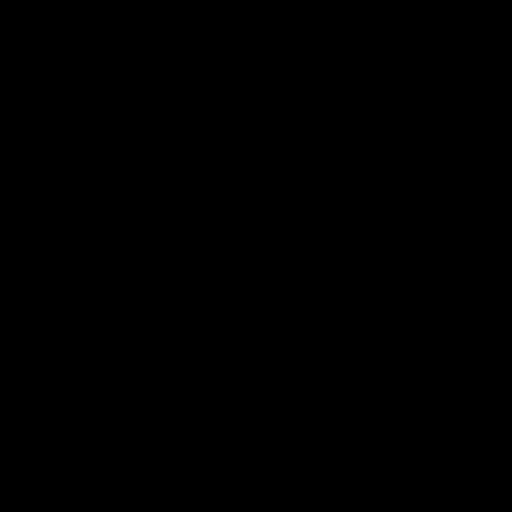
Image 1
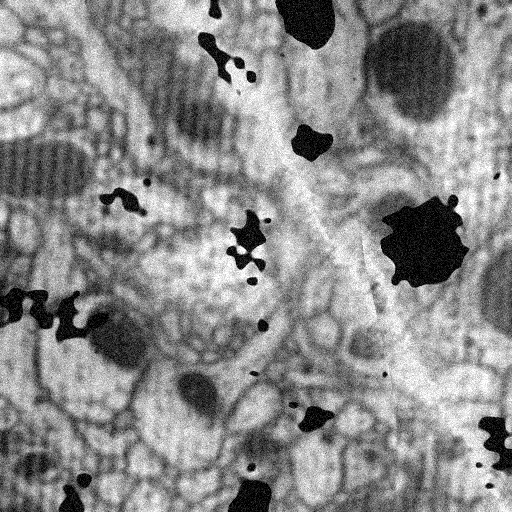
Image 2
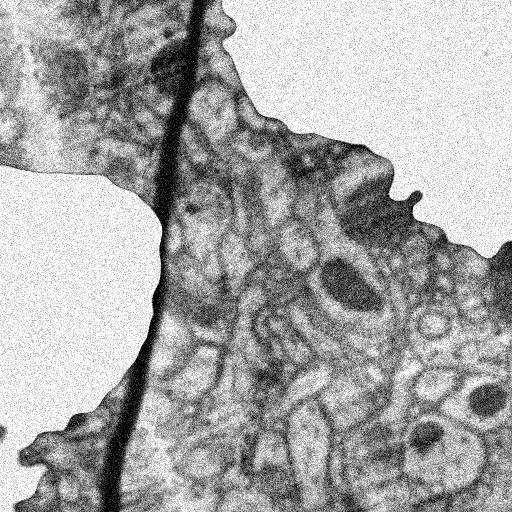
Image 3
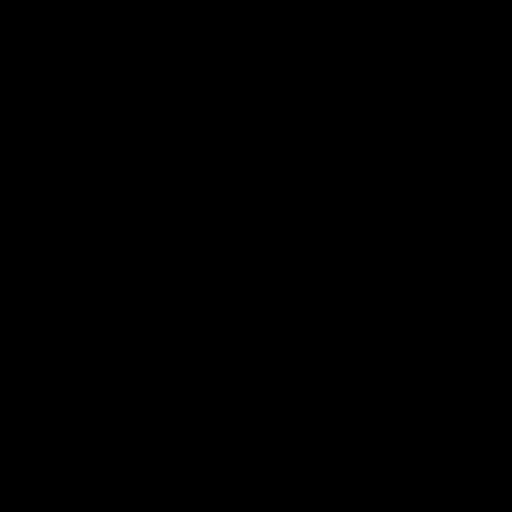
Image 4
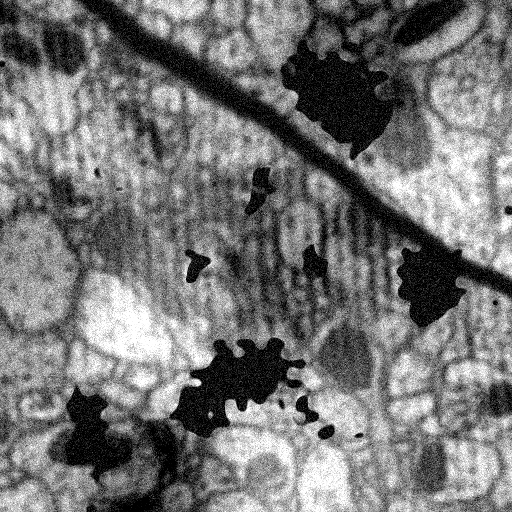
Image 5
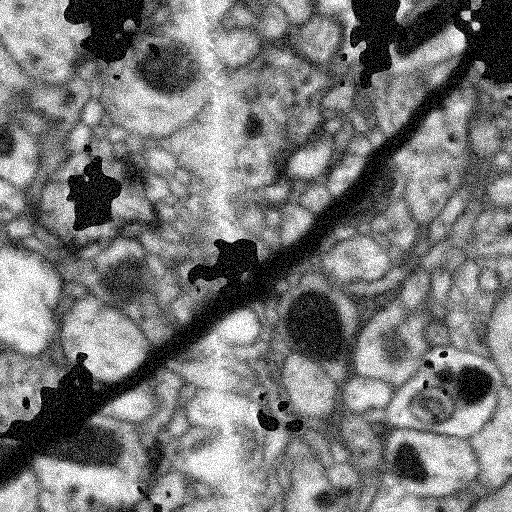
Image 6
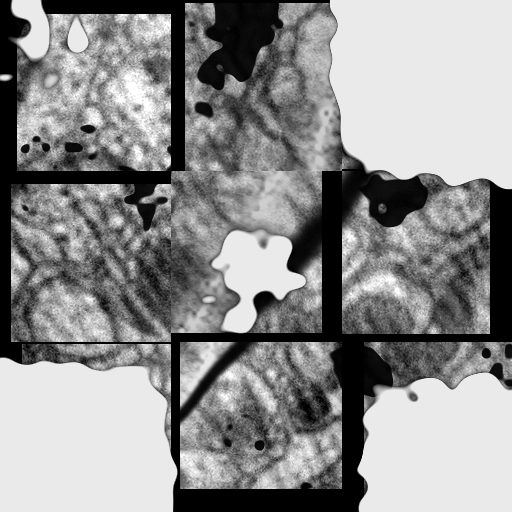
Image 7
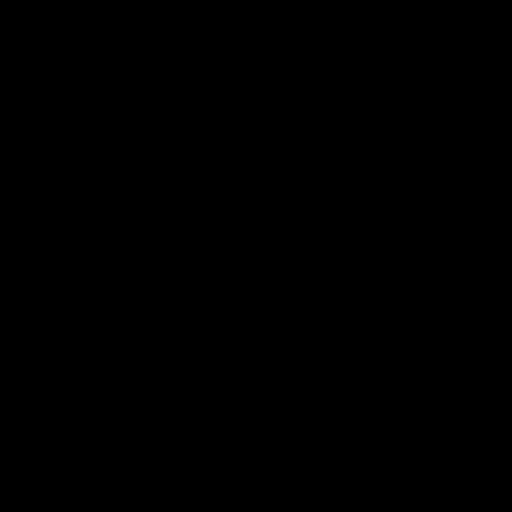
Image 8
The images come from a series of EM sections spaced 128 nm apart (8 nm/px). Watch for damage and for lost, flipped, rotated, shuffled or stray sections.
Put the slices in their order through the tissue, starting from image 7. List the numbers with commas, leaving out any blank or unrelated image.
7, 6, 5, 3, 2

